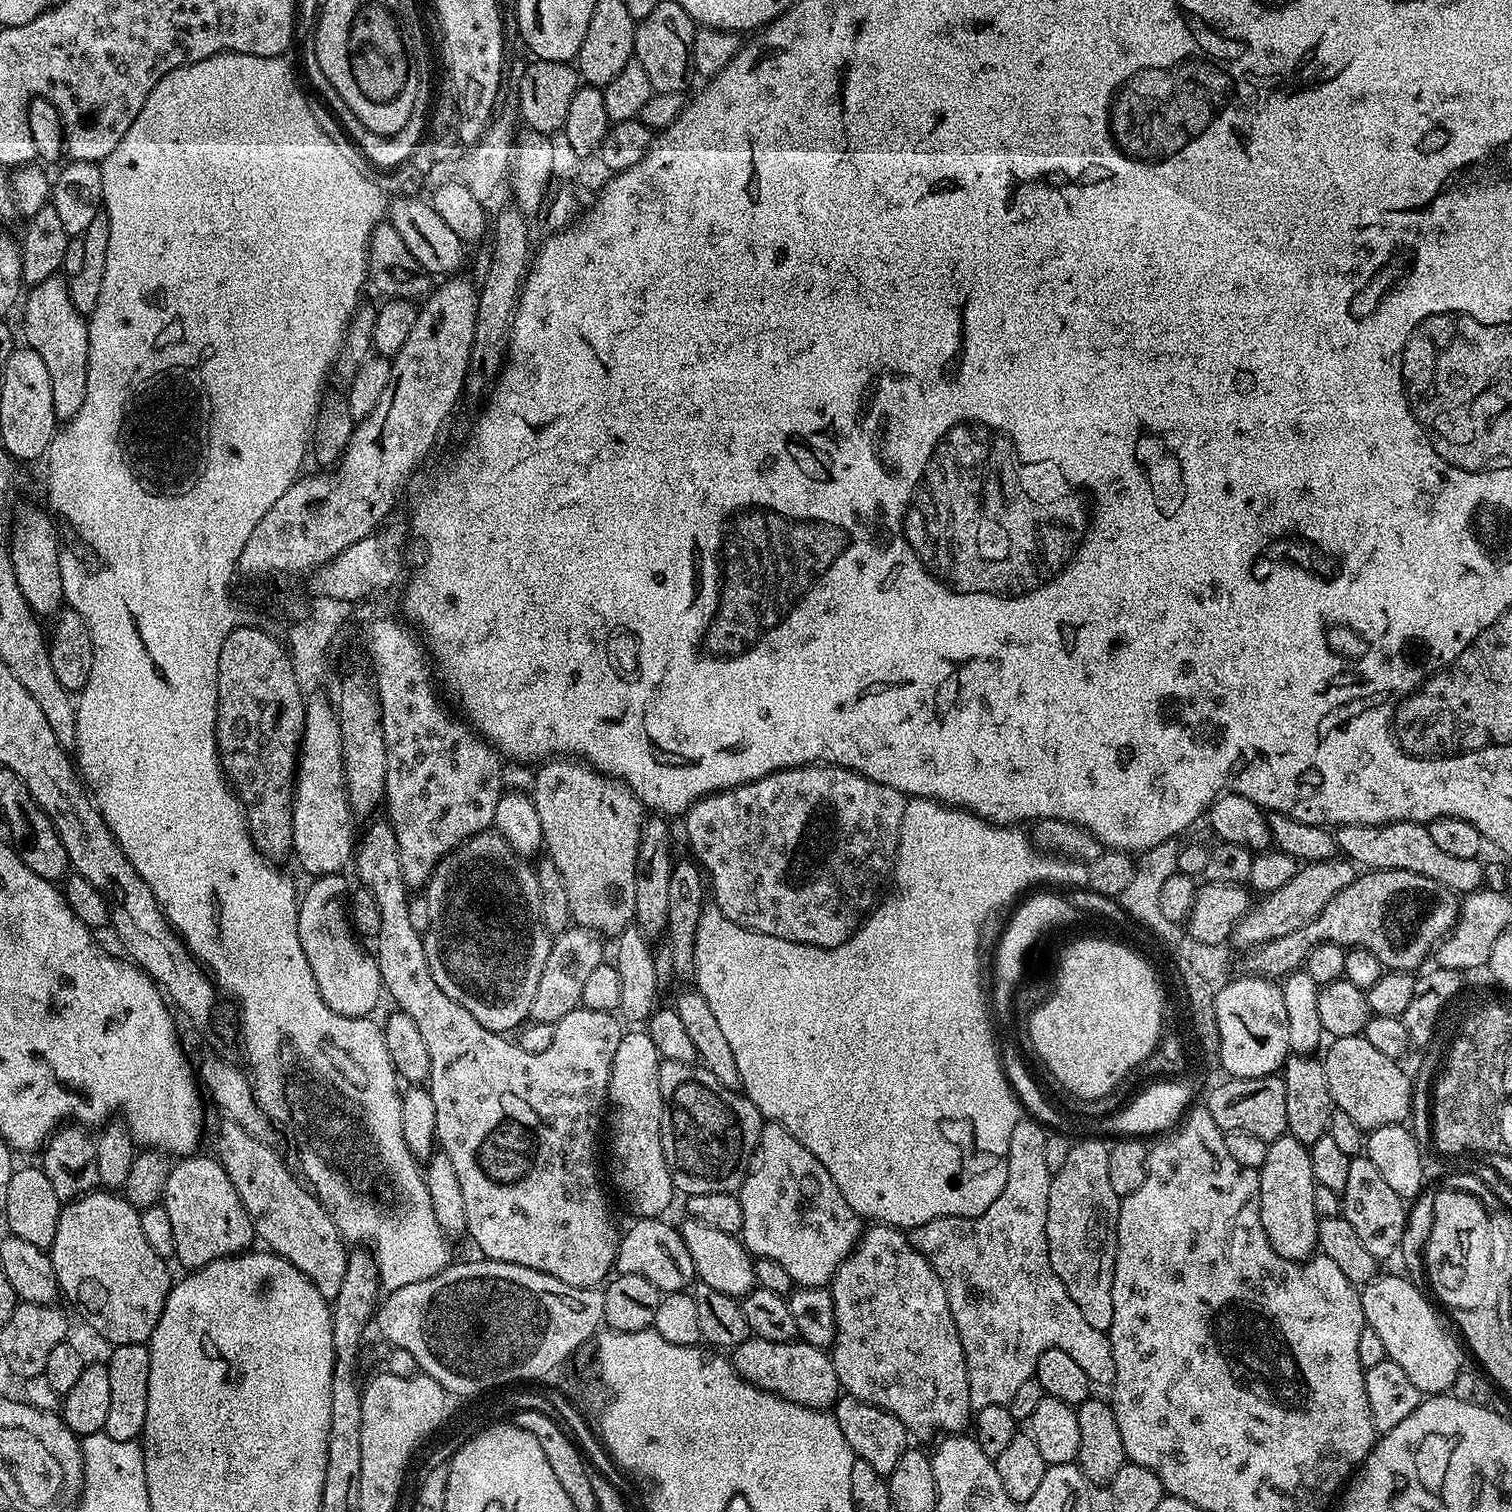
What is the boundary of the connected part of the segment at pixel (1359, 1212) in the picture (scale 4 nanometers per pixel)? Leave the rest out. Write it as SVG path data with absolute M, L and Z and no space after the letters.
M1367 1155L1351 1157L1350 1171L1342 1193L1342 1215L1346 1222L1350 1222L1350 1226L1354 1226L1354 1234L1358 1234L1362 1246L1366 1246L1366 1250L1370 1250L1378 1262L1384 1262L1387 1256L1395 1257L1399 1253L1408 1211L1406 1201L1394 1194L1392 1187L1383 1180L1382 1174L1378 1174L1374 1162L1370 1162Z

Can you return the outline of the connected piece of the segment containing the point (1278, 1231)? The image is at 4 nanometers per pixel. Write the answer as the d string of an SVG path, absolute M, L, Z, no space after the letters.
M1290 1135L1271 1141L1266 1150L1266 1162L1258 1169L1260 1174L1260 1217L1262 1230L1278 1254L1287 1260L1305 1261L1317 1251L1318 1226L1321 1217L1314 1210L1314 1190L1317 1183L1312 1169L1309 1145Z

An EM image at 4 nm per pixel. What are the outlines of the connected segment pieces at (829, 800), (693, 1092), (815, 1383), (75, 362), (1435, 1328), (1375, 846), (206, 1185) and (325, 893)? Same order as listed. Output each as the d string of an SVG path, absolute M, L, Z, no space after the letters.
M804 764L800 768L781 768L778 772L771 772L769 776L751 780L750 783L737 788L727 788L725 792L712 792L709 796L703 796L688 809L682 823L684 823L684 832L688 835L688 844L692 847L691 855L710 877L711 899L712 896L716 899L713 900L715 907L720 908L722 914L730 918L730 922L758 934L770 934L774 938L819 948L833 948L846 942L873 911L881 895L880 883L887 876L889 879L896 862L900 831L904 825L902 814L906 814L907 805L908 800L903 792L894 790L890 786L882 786L849 768L839 768L837 764Z
M659 1061L661 1144L677 1193L685 1197L715 1192L739 1193L760 1137L762 1117L747 1096L724 1088L703 1066Z
M749 1338L737 1348L731 1349L730 1359L743 1380L749 1380L754 1386L786 1398L803 1408L828 1410L842 1395L831 1355L825 1349L815 1348L799 1339L783 1344Z
M57 274L46 278L46 282L40 282L27 289L26 295L23 297L22 305L24 304L24 340L23 343L41 356L42 362L46 362L46 371L50 374L50 387L54 393L54 414L57 421L67 422L74 418L74 414L78 414L78 410L82 410L82 402L86 402L86 378L88 377L88 321L81 316L78 310L74 310L74 302L70 296L68 289L69 281L63 275Z
M1380 1274L1363 1285L1360 1301L1367 1327L1374 1329L1378 1338L1382 1338L1388 1359L1398 1362L1398 1366L1406 1370L1406 1378L1418 1386L1420 1393L1447 1393L1462 1370L1461 1345L1451 1331L1448 1333L1444 1329L1439 1314L1432 1309L1433 1301L1428 1301L1423 1296L1425 1293L1413 1286L1409 1279L1400 1276Z
M1405 820L1393 824L1342 824L1335 829L1334 835L1337 849L1353 865L1364 870L1410 870L1414 874L1434 878L1434 882L1457 894L1476 892L1484 884L1484 864L1479 859L1454 858L1446 854L1434 846L1423 824Z
M193 1154L173 1163L170 1178L166 1178L166 1190L162 1201L167 1216L170 1217L174 1229L175 1263L180 1263L184 1270L195 1270L214 1262L218 1258L239 1256L253 1247L254 1229L250 1214L242 1206L242 1198L238 1198L238 1190L234 1190L234 1182L226 1174L215 1155L200 1156Z
M340 874L317 876L298 900L298 938L306 954L306 962L318 982L320 997L339 1016L373 1015L382 996L382 981L376 957L356 941L350 912L340 899L347 897L350 887Z

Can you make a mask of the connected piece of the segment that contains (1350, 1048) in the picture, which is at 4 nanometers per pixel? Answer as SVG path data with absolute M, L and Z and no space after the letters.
M1362 1034L1335 1038L1331 1043L1327 1045L1328 1053L1322 1056L1322 1063L1333 1105L1339 1111L1341 1108L1363 1130L1407 1121L1412 1111L1412 1093L1401 1065L1386 1058L1386 1054L1380 1053L1375 1046L1370 1046Z

